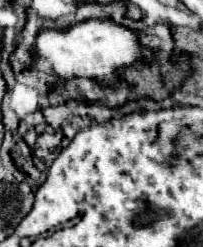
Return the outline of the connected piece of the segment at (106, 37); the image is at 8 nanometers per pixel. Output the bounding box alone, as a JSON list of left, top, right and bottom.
[33,19,149,85]

